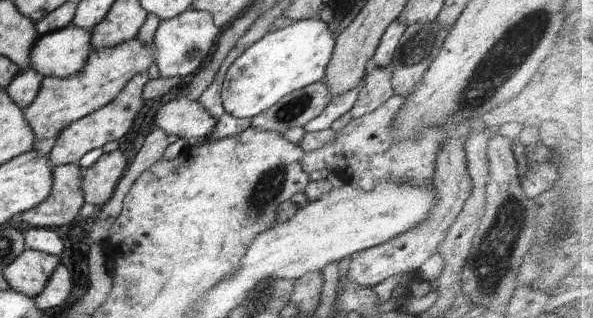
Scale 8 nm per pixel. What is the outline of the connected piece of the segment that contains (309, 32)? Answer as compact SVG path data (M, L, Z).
M319 16L302 19L268 31L229 66L222 81L221 97L225 112L236 118L253 118L274 106L283 96L313 82L324 80L336 33Z

